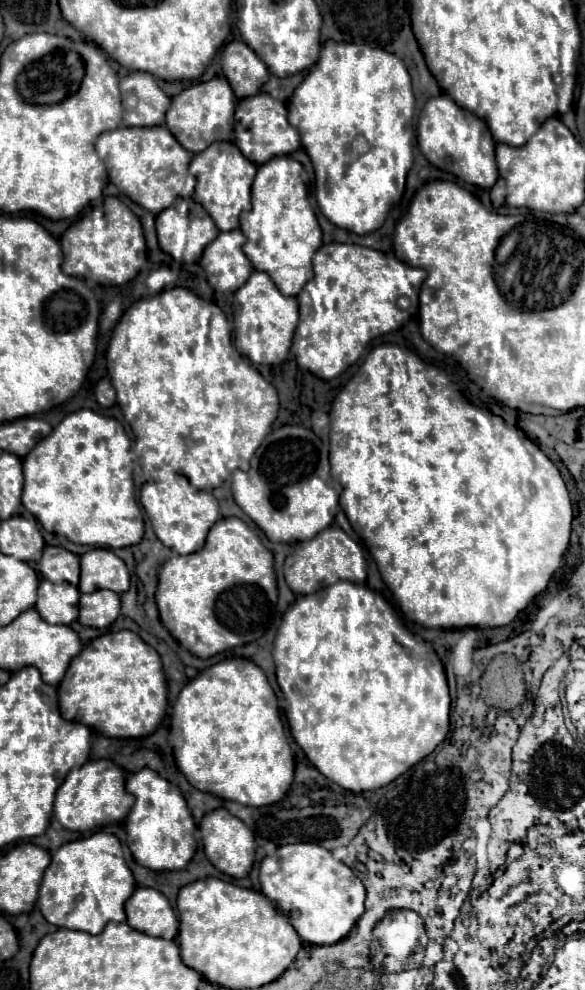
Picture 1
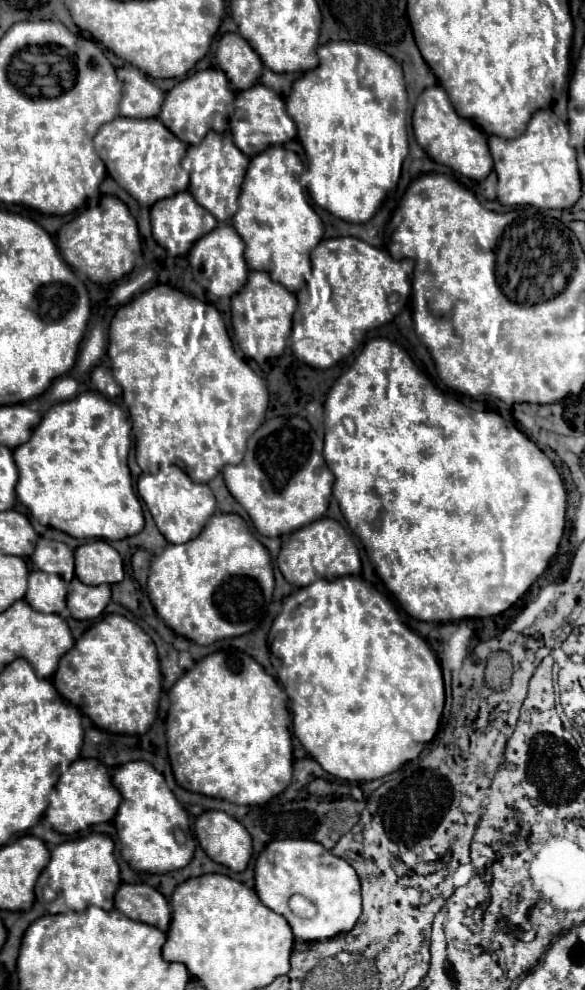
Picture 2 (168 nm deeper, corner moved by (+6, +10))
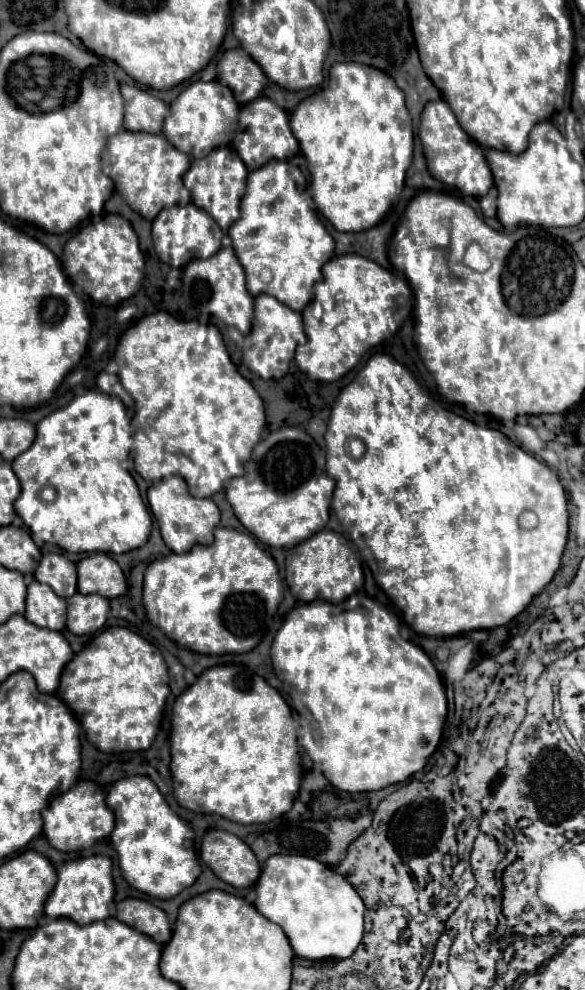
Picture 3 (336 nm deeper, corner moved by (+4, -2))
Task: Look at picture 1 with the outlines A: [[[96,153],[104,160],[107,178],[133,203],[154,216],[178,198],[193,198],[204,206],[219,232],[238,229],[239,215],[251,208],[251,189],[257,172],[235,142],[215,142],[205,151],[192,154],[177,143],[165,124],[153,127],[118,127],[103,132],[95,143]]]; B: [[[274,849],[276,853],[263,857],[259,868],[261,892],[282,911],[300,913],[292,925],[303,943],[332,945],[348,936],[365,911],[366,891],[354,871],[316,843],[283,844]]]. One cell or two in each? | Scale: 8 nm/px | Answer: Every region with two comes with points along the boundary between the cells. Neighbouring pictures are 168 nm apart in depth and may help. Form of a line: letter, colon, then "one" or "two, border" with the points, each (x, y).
A: two, border (194, 154), (187, 166), (187, 171), (195, 179), (192, 196)
B: one

